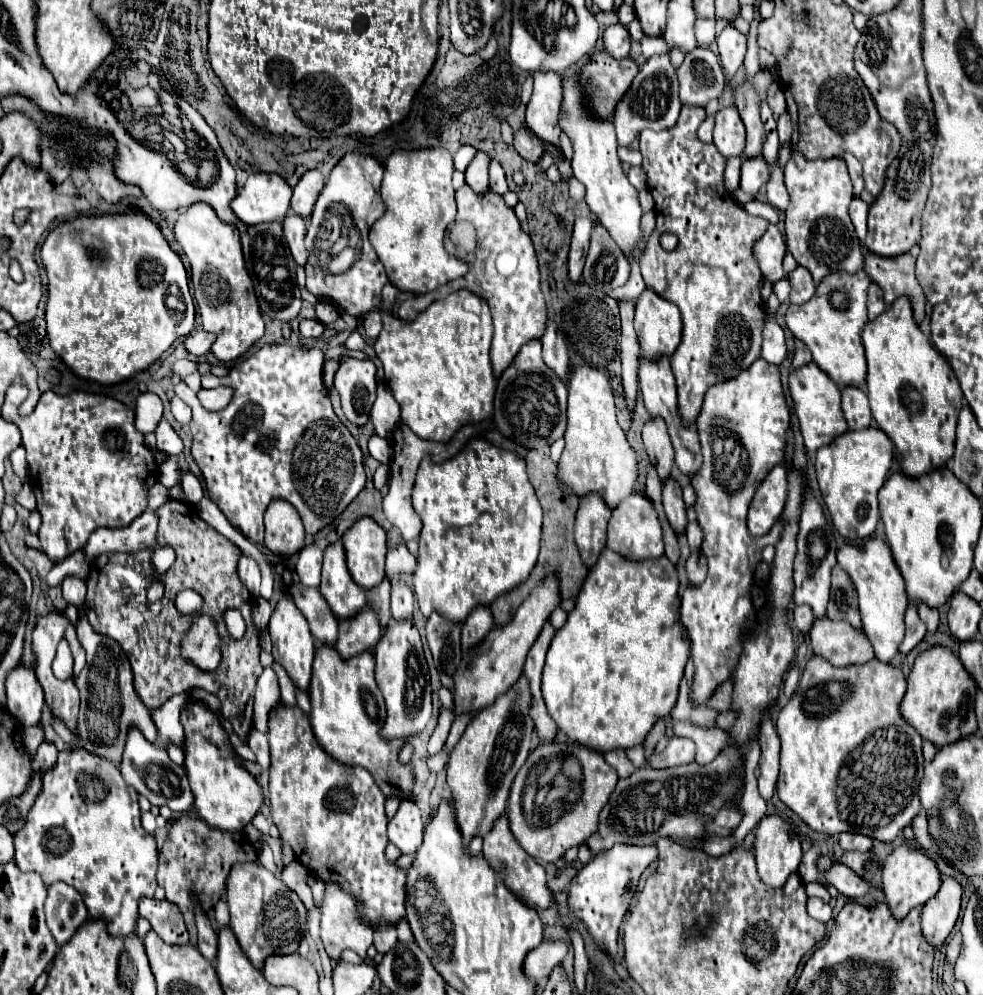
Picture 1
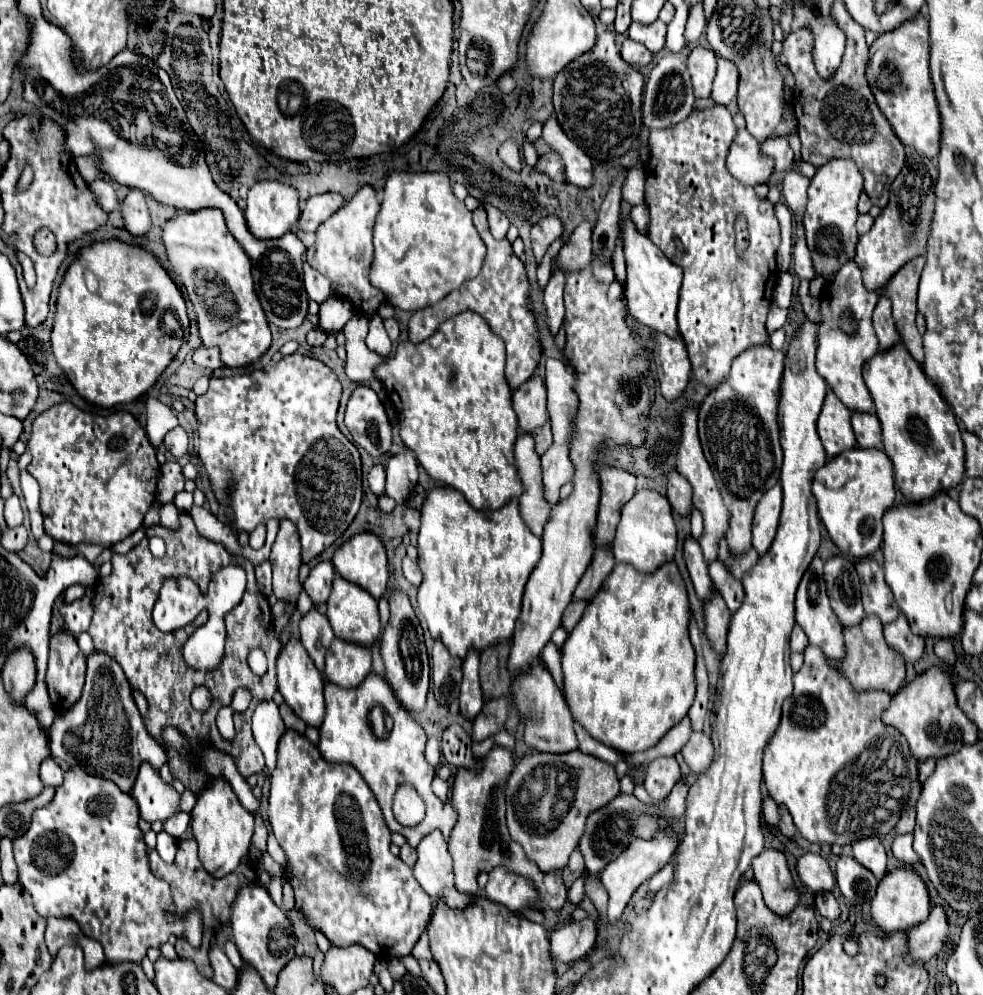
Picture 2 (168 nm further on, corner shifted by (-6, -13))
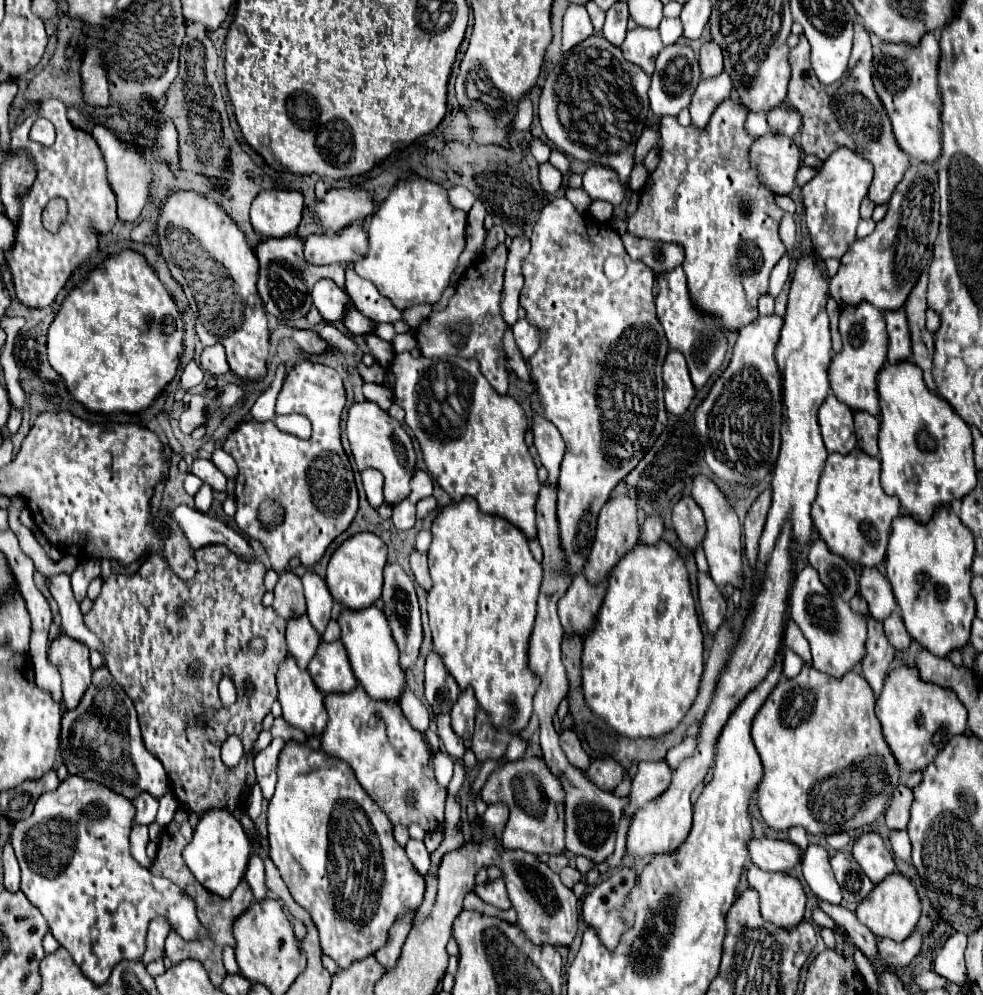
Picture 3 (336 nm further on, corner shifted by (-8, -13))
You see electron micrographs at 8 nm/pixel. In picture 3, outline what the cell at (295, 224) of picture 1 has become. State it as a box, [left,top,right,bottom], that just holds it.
[312,278,346,324]

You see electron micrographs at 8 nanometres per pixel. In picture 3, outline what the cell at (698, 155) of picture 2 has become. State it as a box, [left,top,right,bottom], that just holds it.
[628,100,786,334]

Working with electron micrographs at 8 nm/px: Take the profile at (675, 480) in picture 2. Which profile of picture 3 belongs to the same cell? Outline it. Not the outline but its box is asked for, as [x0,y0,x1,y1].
[672,496,706,550]

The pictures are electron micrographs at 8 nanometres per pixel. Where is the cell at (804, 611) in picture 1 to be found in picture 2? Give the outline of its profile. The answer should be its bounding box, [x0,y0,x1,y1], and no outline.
[790,624,808,652]

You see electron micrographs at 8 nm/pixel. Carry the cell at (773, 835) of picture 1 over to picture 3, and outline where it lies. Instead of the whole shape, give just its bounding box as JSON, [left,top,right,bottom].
[748,864,806,928]

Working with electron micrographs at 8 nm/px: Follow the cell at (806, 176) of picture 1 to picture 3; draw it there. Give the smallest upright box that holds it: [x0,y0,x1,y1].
[802,148,872,260]

